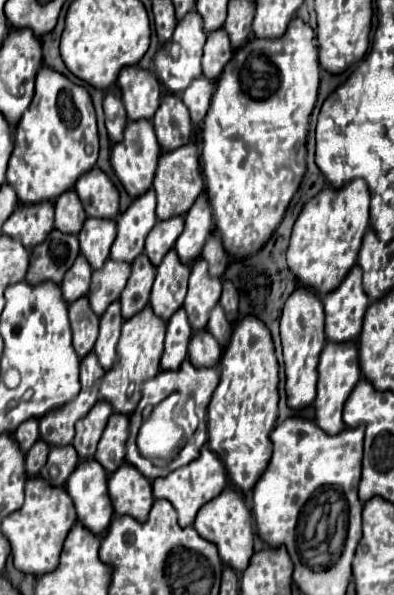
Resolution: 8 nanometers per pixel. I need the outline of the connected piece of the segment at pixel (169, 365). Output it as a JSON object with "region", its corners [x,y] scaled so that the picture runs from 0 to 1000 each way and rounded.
{"region":[[[452,519],[431,533],[426,553],[421,553],[416,593],[411,593],[411,607],[406,607],[406,617],[416,624],[447,624],[447,617],[457,617],[457,610],[467,610],[467,603],[477,600],[482,566],[487,566],[487,550],[477,543],[472,523]]]}

